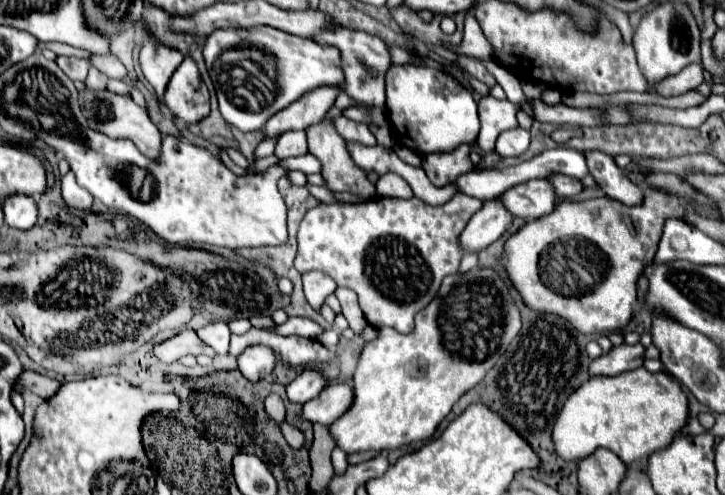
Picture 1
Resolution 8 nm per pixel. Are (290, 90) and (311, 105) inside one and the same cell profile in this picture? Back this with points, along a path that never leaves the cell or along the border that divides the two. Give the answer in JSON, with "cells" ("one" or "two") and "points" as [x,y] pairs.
{"cells":"two","points":[[262,130],[265,123],[275,113],[282,111],[291,103],[306,96],[307,93],[314,92],[315,89],[320,88],[337,88],[340,90]]}

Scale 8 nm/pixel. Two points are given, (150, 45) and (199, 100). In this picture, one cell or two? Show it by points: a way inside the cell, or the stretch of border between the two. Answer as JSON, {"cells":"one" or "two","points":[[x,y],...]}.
{"cells":"two","points":[[163,102],[163,95],[171,75],[173,75],[175,69],[179,68],[179,65],[186,56]]}

